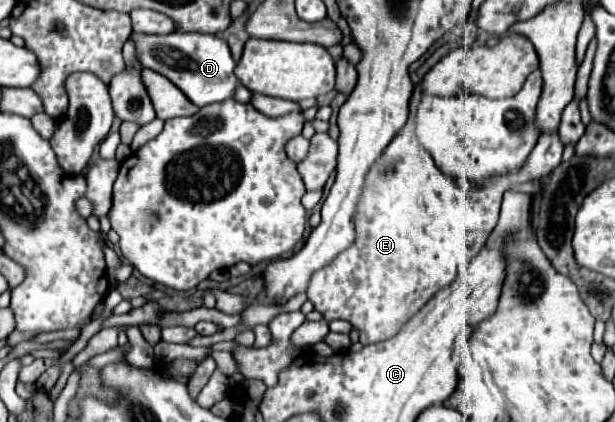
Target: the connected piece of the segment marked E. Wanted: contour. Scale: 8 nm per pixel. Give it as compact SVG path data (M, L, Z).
M547 131L547 135L539 137L527 163L517 173L505 175L503 179L491 179L481 187L471 187L465 191L437 169L433 157L417 143L417 139L407 141L403 137L395 137L367 173L367 183L363 187L363 195L359 197L359 211L355 211L355 243L347 251L341 251L331 265L311 275L307 299L319 313L323 313L327 323L335 319L349 321L359 331L361 345L391 339L403 327L403 323L407 323L439 289L449 285L459 271L469 267L471 258L487 243L489 233L497 225L505 189L513 183L533 181L549 175L561 163L561 155L563 143L559 133Z

